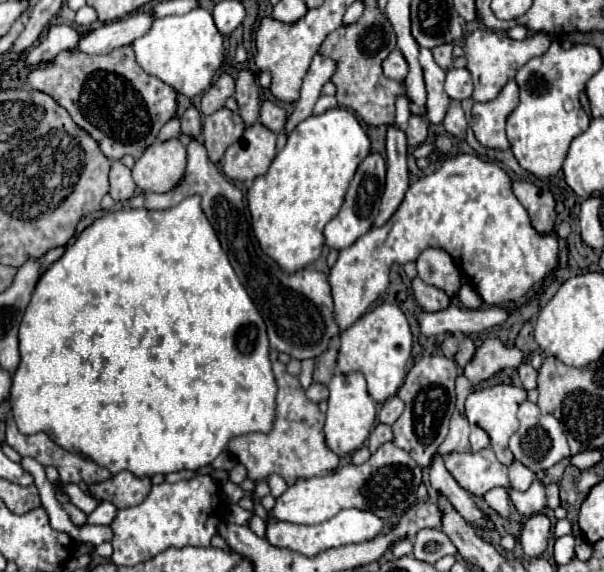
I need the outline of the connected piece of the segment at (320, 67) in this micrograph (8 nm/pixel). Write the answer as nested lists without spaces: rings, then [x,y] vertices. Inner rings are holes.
[[[315,54],[313,62],[303,78],[303,86],[301,86],[301,98],[295,104],[295,110],[291,112],[291,116],[287,118],[285,124],[285,132],[287,136],[293,132],[293,128],[305,120],[307,116],[311,116],[313,106],[317,102],[317,98],[321,96],[321,88],[331,80],[331,76],[335,74],[337,62],[333,62],[331,58],[325,58],[325,54]]]

